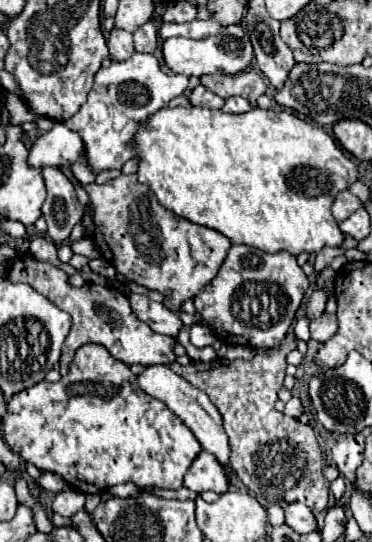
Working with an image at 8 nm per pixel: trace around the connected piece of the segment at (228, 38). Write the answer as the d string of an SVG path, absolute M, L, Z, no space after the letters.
M228 25L222 31L206 37L206 39L186 39L186 37L170 37L164 41L162 45L162 53L164 53L164 61L166 65L176 71L182 73L186 77L200 77L200 75L212 75L212 73L224 73L224 75L236 75L246 71L252 65L254 59L254 49L250 43L250 37L246 35L246 31L240 25Z

